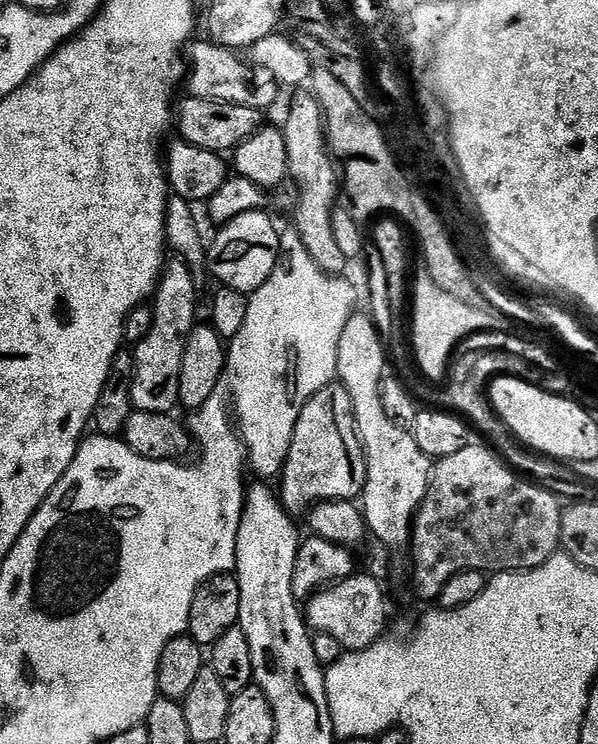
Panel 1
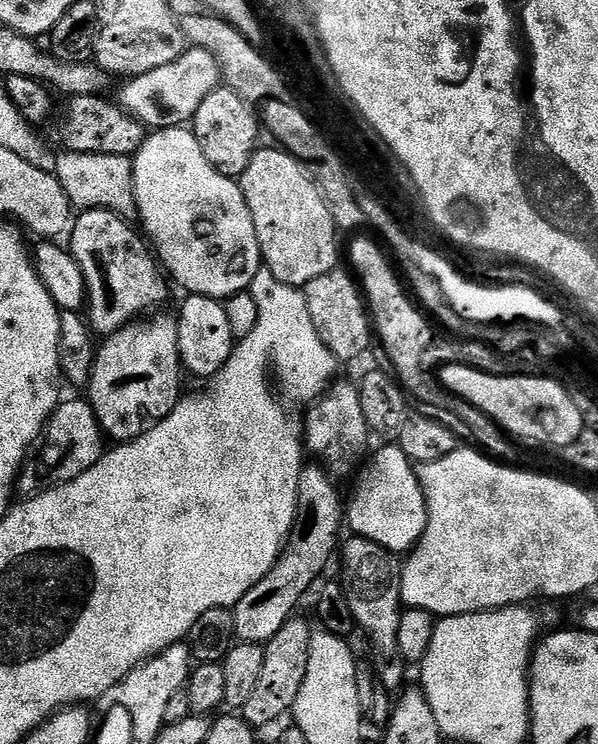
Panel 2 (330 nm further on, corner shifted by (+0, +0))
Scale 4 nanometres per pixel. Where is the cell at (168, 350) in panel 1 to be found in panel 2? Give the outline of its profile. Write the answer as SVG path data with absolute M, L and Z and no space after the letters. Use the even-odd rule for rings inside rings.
M152 314L147 318L141 318L131 324L127 324L125 328L120 328L113 336L107 337L99 345L96 353L96 361L92 364L92 376L86 385L86 399L92 405L94 414L98 418L100 428L104 431L105 437L112 442L127 442L136 440L142 434L146 434L146 430L150 430L154 426L158 426L158 422L162 422L162 418L166 418L174 410L174 406L180 401L182 389L180 389L180 376L182 377L182 365L180 362L180 351L178 350L178 330L176 329L176 316L160 316L164 314Z

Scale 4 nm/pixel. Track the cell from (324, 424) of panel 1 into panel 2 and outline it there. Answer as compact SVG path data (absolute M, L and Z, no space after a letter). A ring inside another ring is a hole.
M305 467L300 473L296 524L275 566L235 606L234 630L239 643L265 645L270 638L274 638L274 634L278 634L278 630L282 630L282 626L286 626L286 622L297 615L296 607L300 599L323 574L332 551L335 548L337 551L341 539L340 524L342 528L346 520L346 504L343 499L340 501L337 481L323 467L315 467Z

